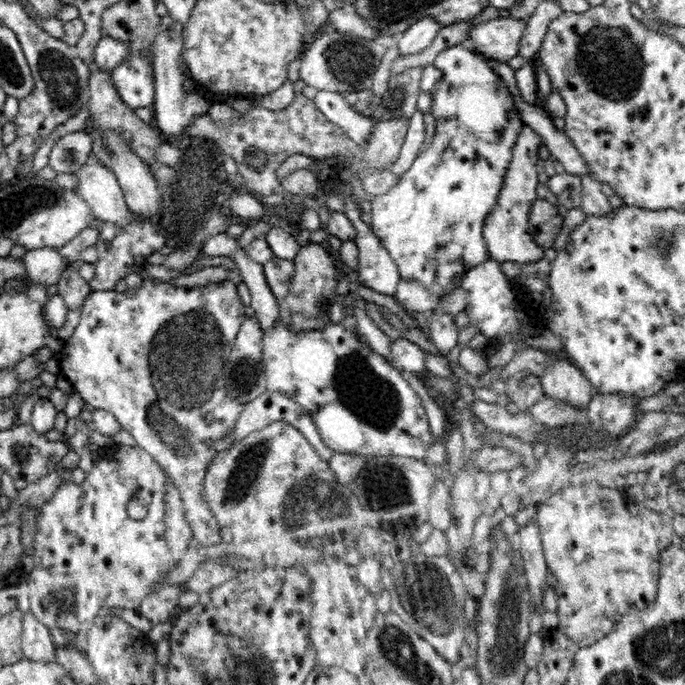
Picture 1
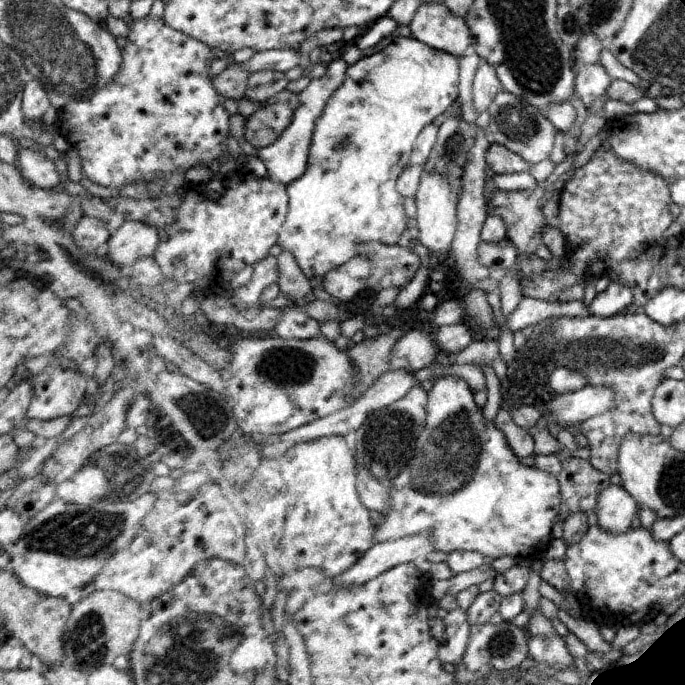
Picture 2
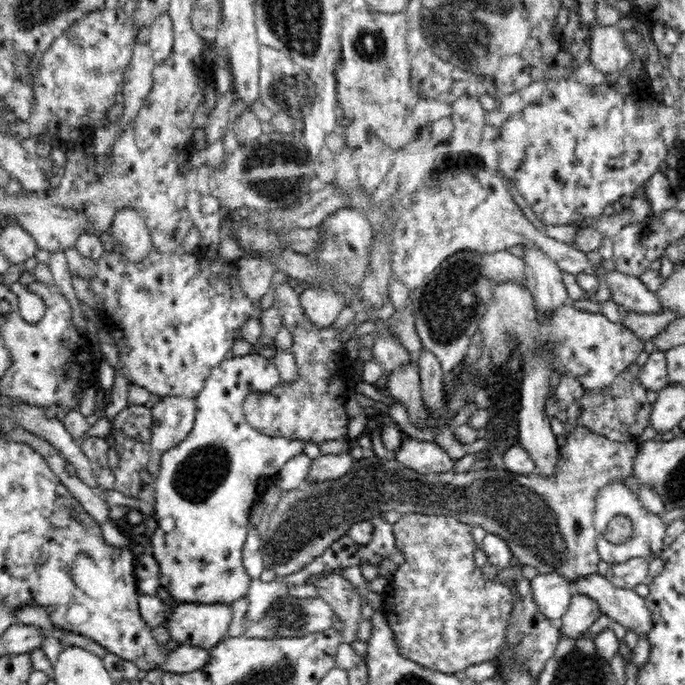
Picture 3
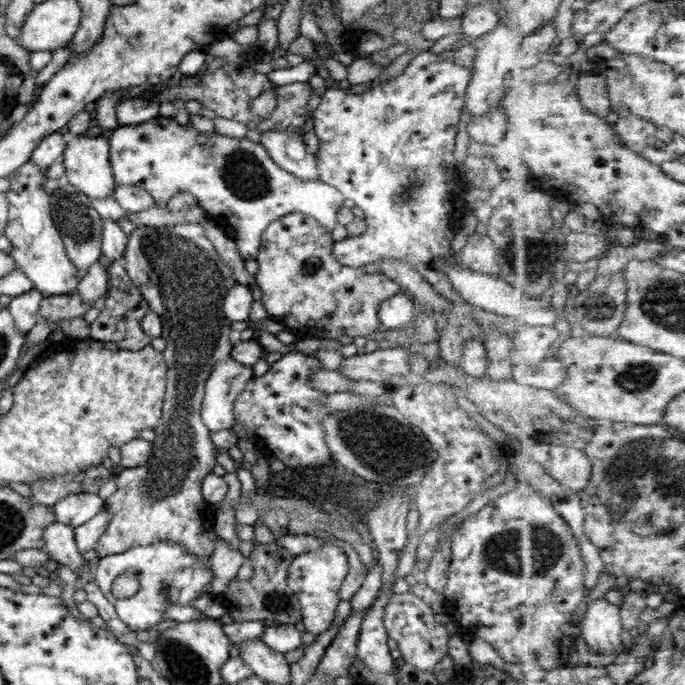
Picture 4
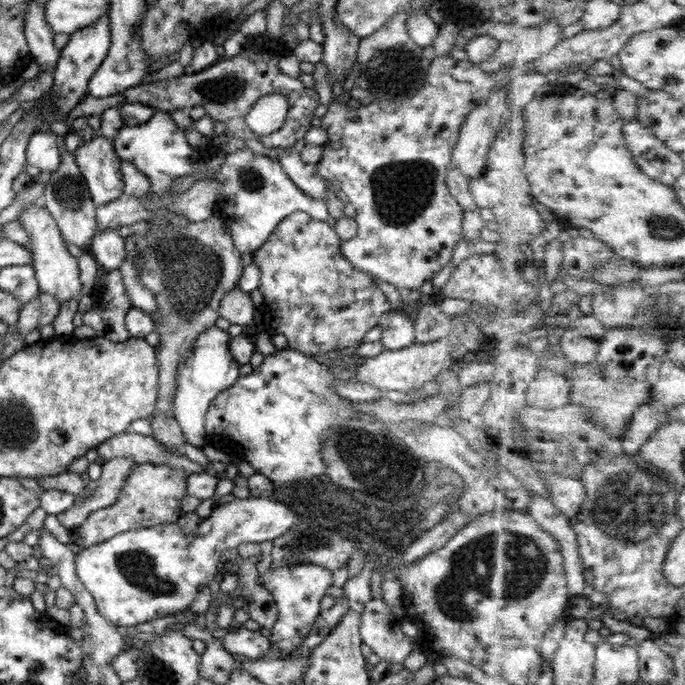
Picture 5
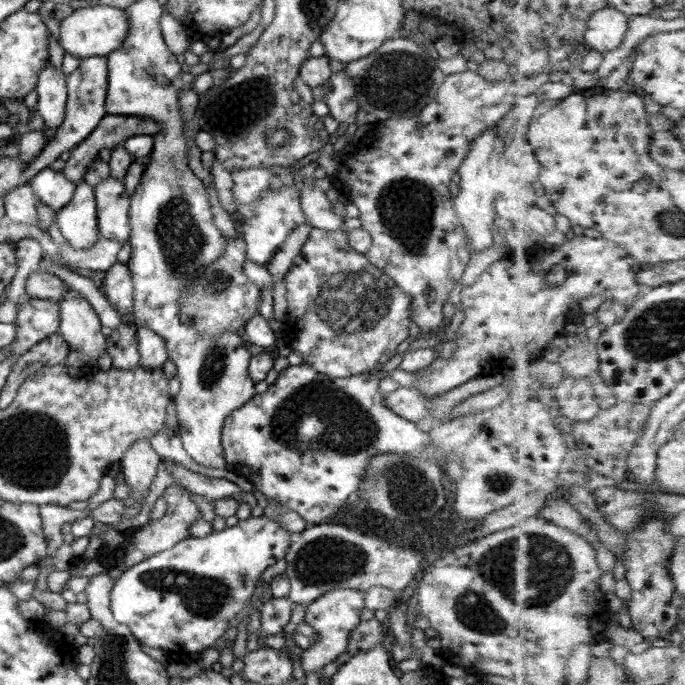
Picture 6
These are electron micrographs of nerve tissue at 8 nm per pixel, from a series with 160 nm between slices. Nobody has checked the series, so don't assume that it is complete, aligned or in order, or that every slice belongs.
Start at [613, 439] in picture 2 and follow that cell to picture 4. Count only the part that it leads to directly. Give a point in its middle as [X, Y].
[175, 268]

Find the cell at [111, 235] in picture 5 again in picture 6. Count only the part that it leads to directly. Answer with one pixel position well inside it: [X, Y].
[118, 285]

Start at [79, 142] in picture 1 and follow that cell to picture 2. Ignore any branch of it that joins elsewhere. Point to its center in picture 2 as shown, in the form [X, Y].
[673, 402]

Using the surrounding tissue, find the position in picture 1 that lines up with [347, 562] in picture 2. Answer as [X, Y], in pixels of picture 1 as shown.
[190, 501]

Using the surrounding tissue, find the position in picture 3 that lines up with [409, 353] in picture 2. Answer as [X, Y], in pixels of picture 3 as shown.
[397, 384]

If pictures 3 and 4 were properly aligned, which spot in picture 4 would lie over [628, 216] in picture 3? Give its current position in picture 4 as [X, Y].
[438, 620]

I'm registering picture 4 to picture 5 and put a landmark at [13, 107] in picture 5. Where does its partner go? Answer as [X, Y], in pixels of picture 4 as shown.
[13, 122]

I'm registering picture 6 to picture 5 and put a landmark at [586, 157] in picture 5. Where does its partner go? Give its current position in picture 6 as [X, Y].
[592, 162]

